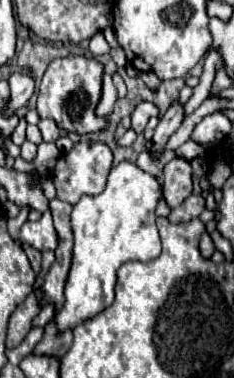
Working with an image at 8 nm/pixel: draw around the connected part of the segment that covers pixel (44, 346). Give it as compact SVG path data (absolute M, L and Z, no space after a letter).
M48 321L46 327L44 327L44 337L42 341L34 347L32 353L36 355L42 355L42 353L60 353L60 357L66 355L66 351L70 349L72 345L72 329L66 329L66 331L58 331L56 327L56 321Z

